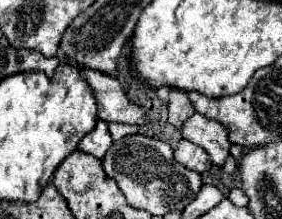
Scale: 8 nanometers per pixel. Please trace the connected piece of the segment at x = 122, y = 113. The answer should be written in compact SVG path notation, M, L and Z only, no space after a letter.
M86 68L84 78L94 90L100 120L118 124L136 124L136 126L148 124L148 110L132 102L114 76Z

